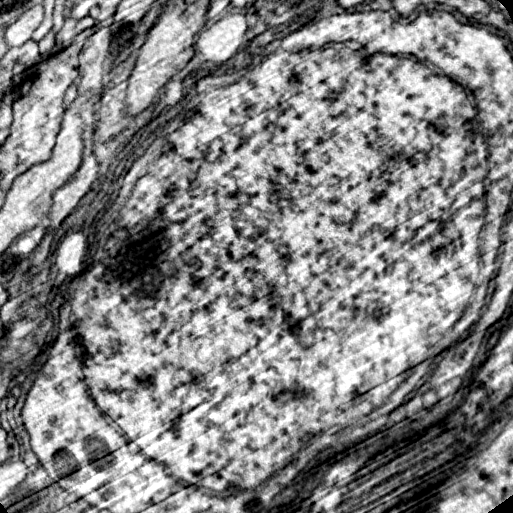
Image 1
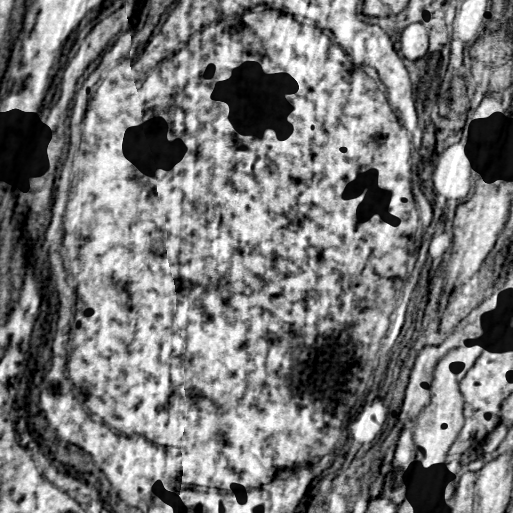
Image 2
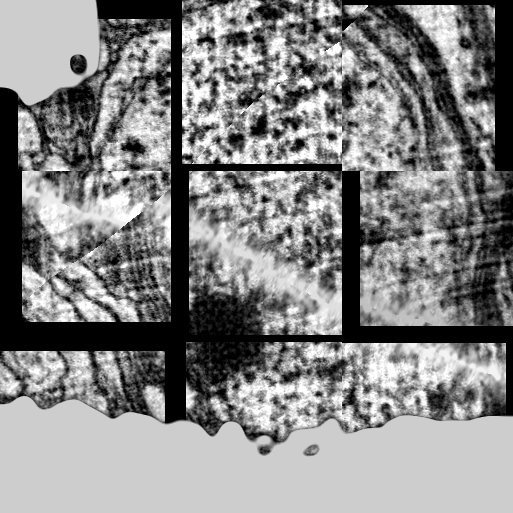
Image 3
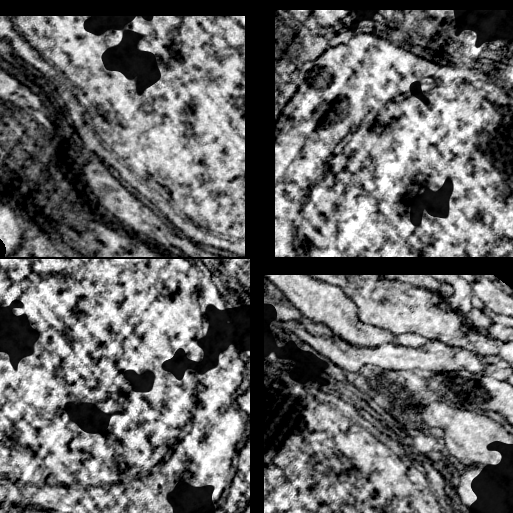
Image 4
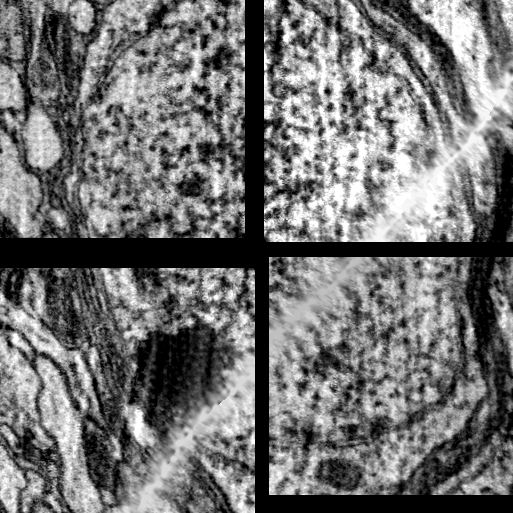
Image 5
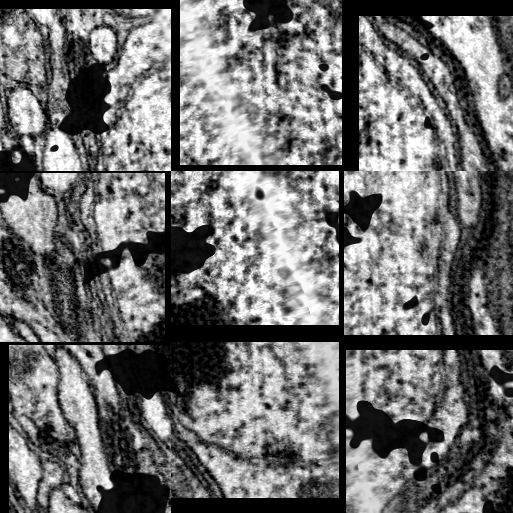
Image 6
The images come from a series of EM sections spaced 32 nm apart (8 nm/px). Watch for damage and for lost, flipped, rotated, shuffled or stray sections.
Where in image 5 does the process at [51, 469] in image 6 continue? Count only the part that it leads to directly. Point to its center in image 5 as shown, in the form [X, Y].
[36, 485]

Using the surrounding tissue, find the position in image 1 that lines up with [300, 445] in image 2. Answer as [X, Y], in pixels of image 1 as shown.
[93, 322]

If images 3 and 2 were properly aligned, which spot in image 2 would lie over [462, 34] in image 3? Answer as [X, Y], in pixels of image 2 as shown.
[35, 26]

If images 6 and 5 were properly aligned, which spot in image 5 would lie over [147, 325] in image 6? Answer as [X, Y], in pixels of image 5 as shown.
[142, 334]

